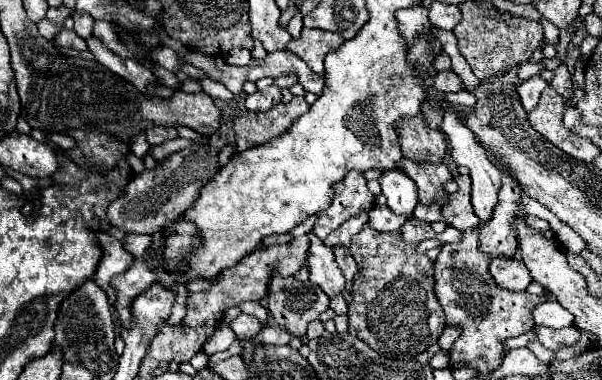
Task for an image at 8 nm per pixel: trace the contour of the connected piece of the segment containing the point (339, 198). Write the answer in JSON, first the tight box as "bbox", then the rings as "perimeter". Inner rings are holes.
{"bbox":[314,171,376,239],"perimeter":[[[352,171],[348,173],[348,177],[344,177],[344,181],[336,185],[330,207],[318,213],[318,219],[314,225],[316,237],[320,239],[328,237],[332,231],[336,231],[344,221],[348,221],[356,213],[370,211],[374,207],[376,197],[370,193],[366,183],[368,181],[362,173]]]}

